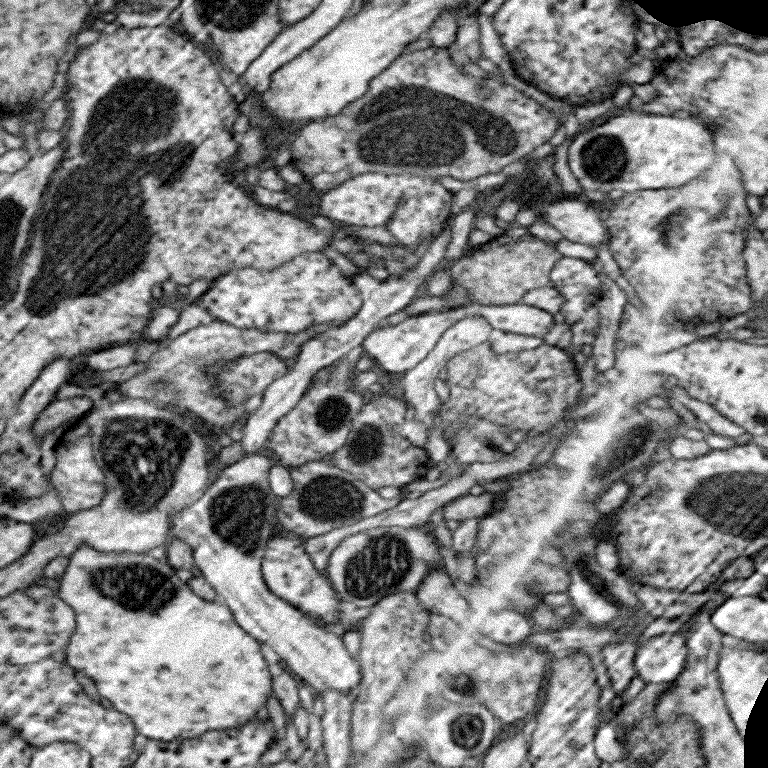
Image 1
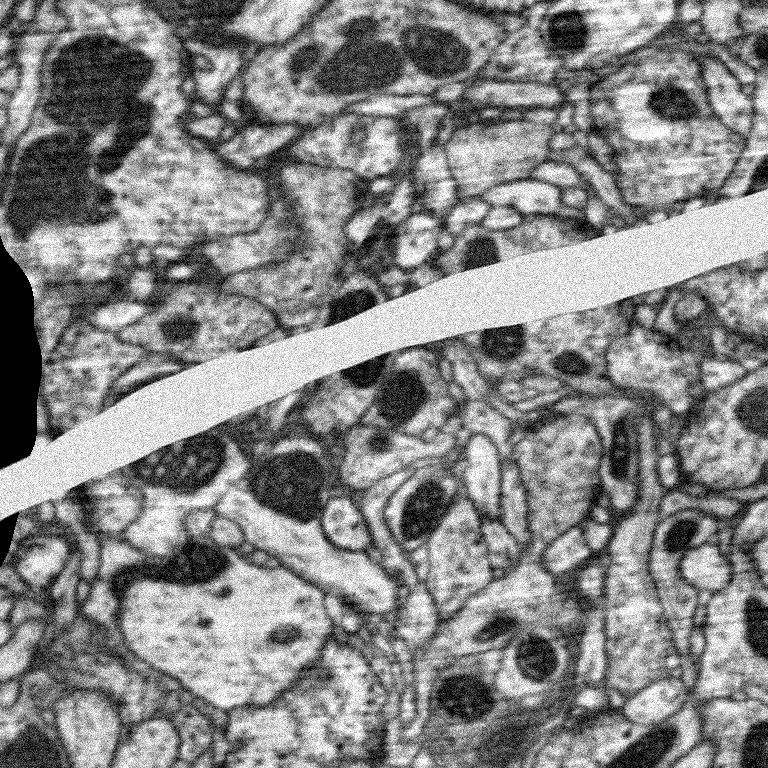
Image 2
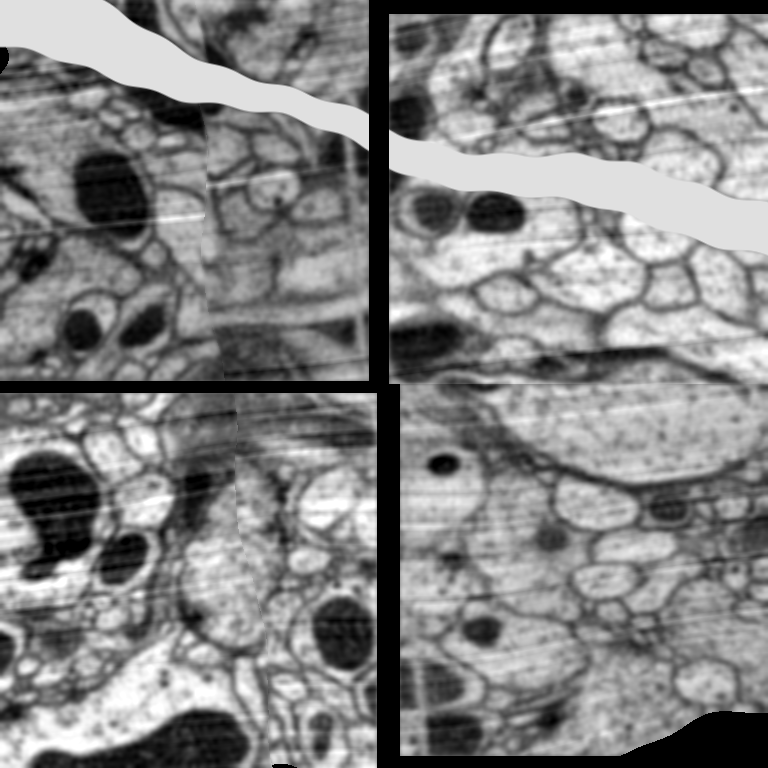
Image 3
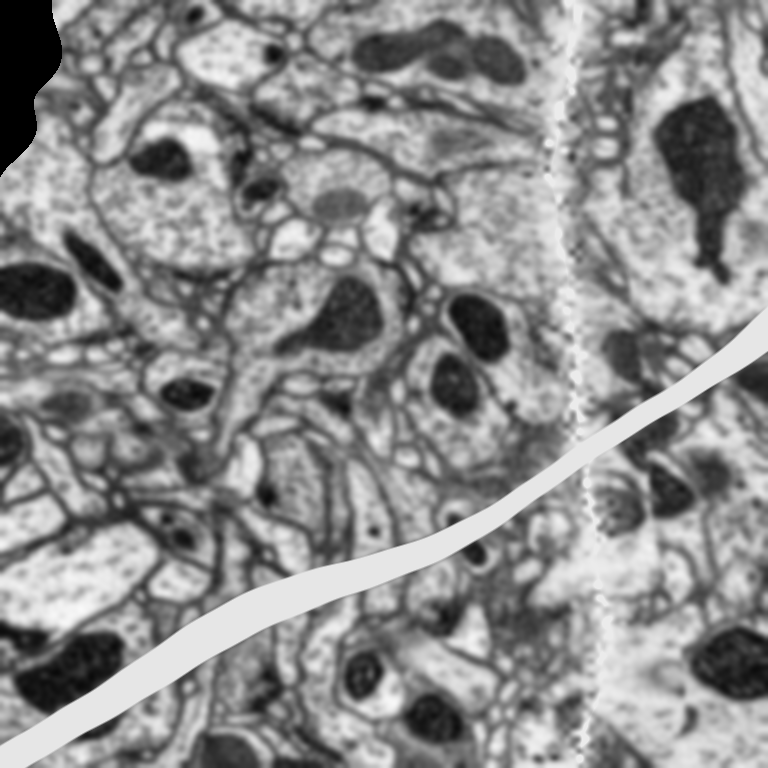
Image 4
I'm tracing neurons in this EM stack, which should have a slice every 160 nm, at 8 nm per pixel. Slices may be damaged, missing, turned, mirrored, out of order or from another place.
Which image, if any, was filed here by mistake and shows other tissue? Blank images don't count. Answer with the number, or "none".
3

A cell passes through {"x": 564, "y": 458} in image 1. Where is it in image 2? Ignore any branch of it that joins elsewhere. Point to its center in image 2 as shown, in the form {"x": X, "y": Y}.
{"x": 651, "y": 362}

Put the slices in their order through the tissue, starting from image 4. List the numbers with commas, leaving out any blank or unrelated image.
4, 2, 1

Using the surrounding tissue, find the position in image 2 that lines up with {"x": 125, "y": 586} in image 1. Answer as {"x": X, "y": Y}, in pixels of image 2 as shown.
{"x": 188, "y": 570}

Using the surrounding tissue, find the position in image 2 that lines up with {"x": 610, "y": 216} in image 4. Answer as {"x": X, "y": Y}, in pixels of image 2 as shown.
{"x": 199, "y": 197}

